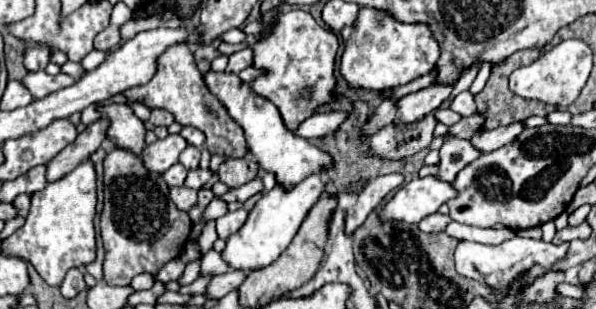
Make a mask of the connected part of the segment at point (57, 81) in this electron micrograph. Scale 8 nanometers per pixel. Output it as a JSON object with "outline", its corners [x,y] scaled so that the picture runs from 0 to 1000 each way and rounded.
{"outline":[[[59,230],[59,236],[45,236],[39,269],[59,320],[69,320],[69,314],[76,314],[76,307],[96,294],[96,288],[116,282],[119,269],[126,269],[126,256],[119,243],[109,243],[109,236],[82,243],[76,230]]]}

